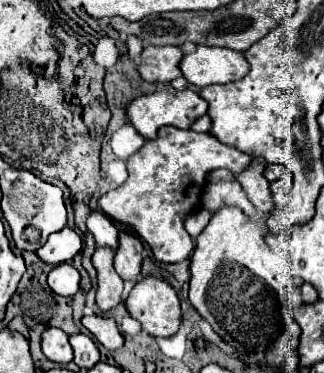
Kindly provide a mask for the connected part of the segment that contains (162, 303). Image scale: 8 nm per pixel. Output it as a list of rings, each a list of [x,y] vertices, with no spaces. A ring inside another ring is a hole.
[[[153,276],[141,278],[133,286],[125,308],[153,338],[175,336],[183,320],[177,292],[165,280]]]

